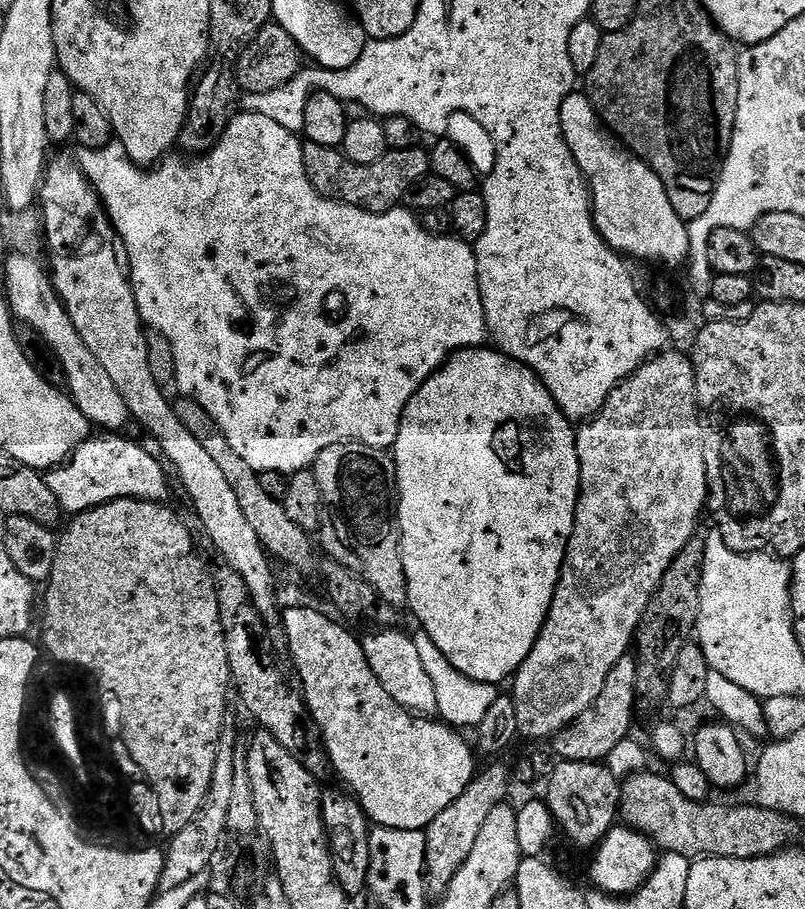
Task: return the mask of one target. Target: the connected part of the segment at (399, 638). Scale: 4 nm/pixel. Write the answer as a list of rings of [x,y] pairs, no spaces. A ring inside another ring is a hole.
[[[399,627],[381,628],[372,630],[368,637],[363,637],[366,662],[370,662],[370,670],[374,670],[374,678],[378,678],[378,682],[382,682],[382,690],[386,690],[386,694],[390,694],[390,698],[394,698],[394,702],[398,702],[398,706],[402,706],[407,712],[416,713],[417,716],[435,717],[438,713],[438,698],[434,695],[434,682],[430,682],[430,674],[426,674],[426,666],[418,655],[415,639],[400,631]]]

